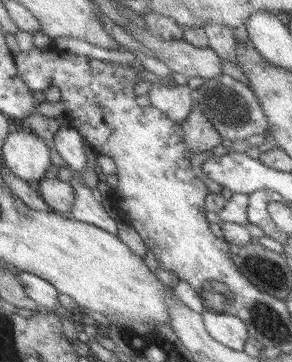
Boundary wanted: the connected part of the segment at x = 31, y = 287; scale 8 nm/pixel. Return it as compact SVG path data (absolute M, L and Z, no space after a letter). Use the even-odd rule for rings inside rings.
M17 271L21 286L24 286L24 292L27 298L31 300L37 308L49 311L49 313L62 312L65 315L70 315L71 311L63 309L57 301L59 292L55 287L52 287L49 282L39 278L38 276Z

